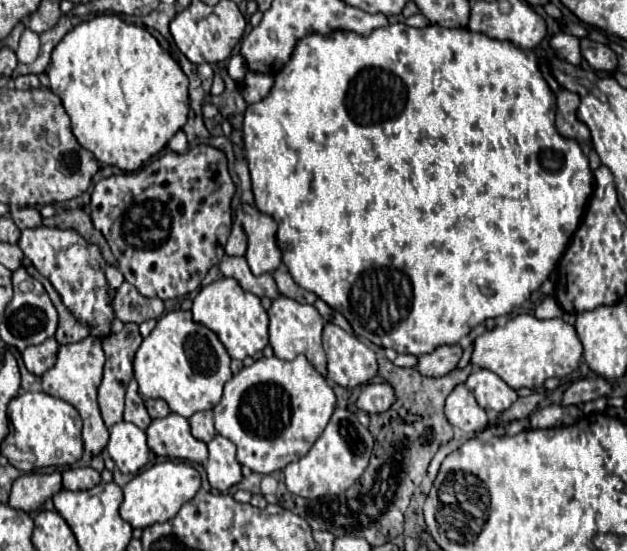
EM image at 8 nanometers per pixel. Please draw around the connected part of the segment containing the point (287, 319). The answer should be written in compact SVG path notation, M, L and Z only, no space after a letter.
M287 297L275 299L269 309L269 345L273 347L275 357L295 359L297 355L305 355L309 359L309 363L323 377L327 377L327 357L321 347L323 325L325 325L325 319L319 315L319 311L313 305L301 305Z

